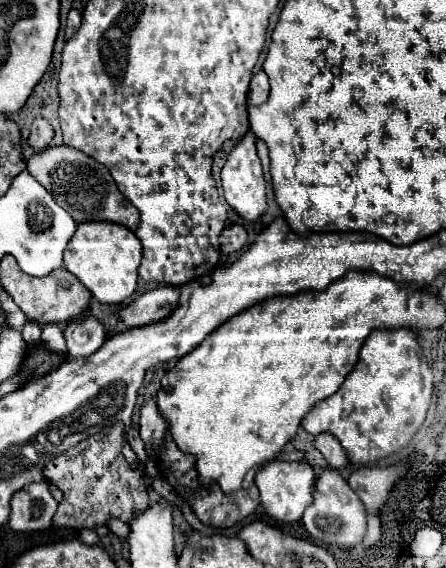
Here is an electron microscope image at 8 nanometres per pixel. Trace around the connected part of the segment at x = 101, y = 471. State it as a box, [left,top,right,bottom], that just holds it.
[44,429,148,529]

